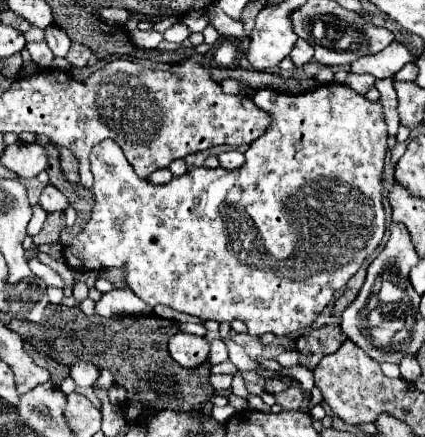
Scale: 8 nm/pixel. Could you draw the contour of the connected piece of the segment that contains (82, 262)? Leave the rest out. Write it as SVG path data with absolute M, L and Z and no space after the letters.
M319 85L315 91L303 95L285 95L275 93L269 89L259 89L253 97L257 107L265 107L271 113L269 129L251 143L249 151L245 153L245 165L235 171L227 169L191 169L181 177L173 177L167 185L151 185L149 181L135 175L129 167L121 147L113 143L113 139L105 139L97 143L89 155L91 159L91 173L95 177L93 193L95 193L95 207L89 223L85 229L73 239L71 245L63 247L65 263L75 271L101 271L105 267L127 269L127 285L131 291L143 299L149 307L167 305L175 311L197 315L201 319L215 319L215 321L233 321L241 319L247 325L247 333L253 337L273 333L277 337L287 337L309 327L317 315L327 307L333 299L333 293L343 289L345 283L361 269L363 261L379 247L383 233L385 233L385 209L381 203L383 195L383 159L387 153L387 125L383 121L383 107L381 103L369 101L365 95L353 91L347 85Z

